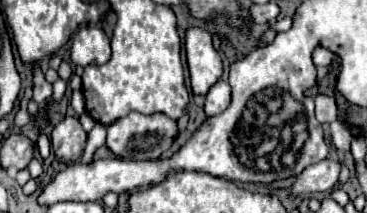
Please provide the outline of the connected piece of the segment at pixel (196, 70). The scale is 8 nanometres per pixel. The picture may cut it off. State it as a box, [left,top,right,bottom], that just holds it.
[184,28,222,94]

